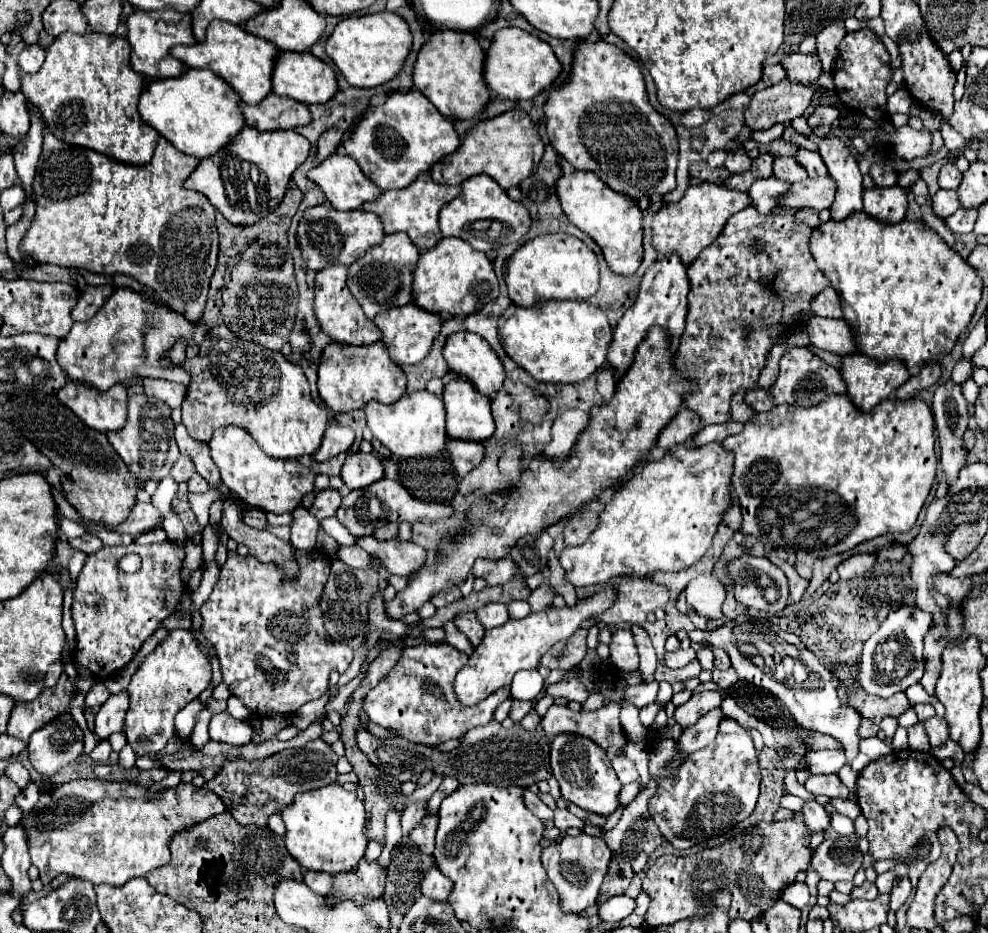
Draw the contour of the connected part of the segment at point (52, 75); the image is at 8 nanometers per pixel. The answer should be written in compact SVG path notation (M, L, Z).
M62 33L60 37L54 39L54 43L46 49L46 61L40 69L40 73L20 73L18 69L18 77L20 77L20 91L22 95L32 101L44 115L46 123L48 123L48 129L54 133L54 137L60 137L64 143L70 143L70 145L82 145L82 147L88 147L88 149L94 149L98 153L104 153L116 161L124 161L124 163L130 163L130 165L146 165L148 159L152 159L152 153L156 149L156 143L160 139L160 135L150 127L150 125L144 125L144 121L140 121L140 113L136 109L138 105L138 99L140 99L140 93L144 91L144 75L142 73L136 73L132 67L130 67L130 57L132 53L132 47L128 45L128 39L126 37L116 37L116 35L106 35L106 33L84 33L84 35L74 35L74 33Z

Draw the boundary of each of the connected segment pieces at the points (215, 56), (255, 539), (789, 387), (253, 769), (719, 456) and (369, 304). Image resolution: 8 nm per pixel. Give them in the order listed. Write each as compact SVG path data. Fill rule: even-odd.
M212 21L206 29L206 41L196 45L178 45L172 49L172 55L178 57L184 65L196 69L212 69L226 83L230 83L242 97L244 103L256 105L264 101L264 97L272 91L272 71L278 59L278 49L270 41L260 41L260 37L252 37L242 25L234 25L228 21Z
M238 525L236 529L228 529L228 533L236 543L244 543L250 549L250 555L258 557L260 561L276 561L278 565L286 565L286 575L296 575L298 567L294 561L294 547L290 543L248 525Z
M794 347L788 349L780 359L780 375L778 381L768 389L752 389L746 393L746 403L754 411L768 411L780 403L786 405L800 405L800 407L812 407L820 401L824 401L830 393L846 393L844 379L840 377L840 371L822 361L818 355L814 355L808 347Z
M322 739L310 741L304 747L284 749L264 761L240 761L228 759L220 773L206 783L208 789L220 795L226 811L242 825L266 825L272 813L278 813L284 805L292 803L292 797L300 791L312 791L336 783L336 761L334 751Z
M708 443L696 449L676 445L668 449L658 461L650 461L630 475L630 481L610 497L600 513L596 531L580 547L566 547L560 555L560 565L566 569L566 579L574 587L608 583L622 573L650 575L654 571L680 571L696 563L710 547L722 515L732 507L734 497L730 489L732 453L722 443Z
M394 233L386 235L380 245L372 247L362 259L348 267L348 289L364 309L366 317L374 319L380 311L402 307L412 301L412 273L418 257L420 251L416 245L412 245L404 233Z

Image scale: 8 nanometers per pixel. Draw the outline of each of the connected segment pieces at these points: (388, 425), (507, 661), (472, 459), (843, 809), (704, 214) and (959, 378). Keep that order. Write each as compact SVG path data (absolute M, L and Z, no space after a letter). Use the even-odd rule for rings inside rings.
M416 391L416 393L406 393L402 399L398 399L392 405L380 403L380 401L370 401L366 407L366 421L374 437L386 445L394 455L398 457L432 457L444 451L446 445L446 413L444 413L444 403L440 397L428 391Z
M608 585L604 591L594 593L588 599L578 599L576 605L572 607L546 607L540 613L530 613L524 619L508 619L504 625L496 627L496 629L488 629L484 633L482 643L476 647L474 655L468 659L468 663L460 669L460 673L456 675L454 681L454 691L456 697L464 703L464 705L476 705L478 701L482 701L486 695L490 695L492 691L510 685L512 677L516 671L520 669L536 669L540 665L540 657L558 641L566 641L576 629L582 627L584 621L604 613L606 609L610 609L616 603L618 591Z
M450 439L446 449L448 449L448 455L450 455L452 465L456 469L456 479L462 479L484 457L482 443L474 443L474 441L456 441L456 439Z
M835 798L831 800L831 804L841 814L855 820L858 815L861 814L860 806L856 801L850 801L849 799Z
M702 181L690 185L678 203L668 203L654 215L652 245L658 253L676 251L682 257L684 265L690 265L698 253L704 247L712 245L712 241L720 235L720 229L724 229L728 217L746 209L748 205L748 193L732 193L732 189L724 189L724 183Z
M962 357L962 359L956 363L954 371L952 371L952 379L954 379L956 383L964 383L964 381L970 377L970 373L972 373L972 361L968 361L968 359Z

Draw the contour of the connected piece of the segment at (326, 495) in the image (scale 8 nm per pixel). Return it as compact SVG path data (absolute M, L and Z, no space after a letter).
M332 487L322 489L322 491L318 491L316 497L314 497L314 503L312 503L312 507L310 507L310 513L312 513L318 521L322 521L322 519L326 519L326 517L332 517L332 515L336 513L336 509L340 507L340 501L342 501L342 493L340 493L338 489L332 489Z

